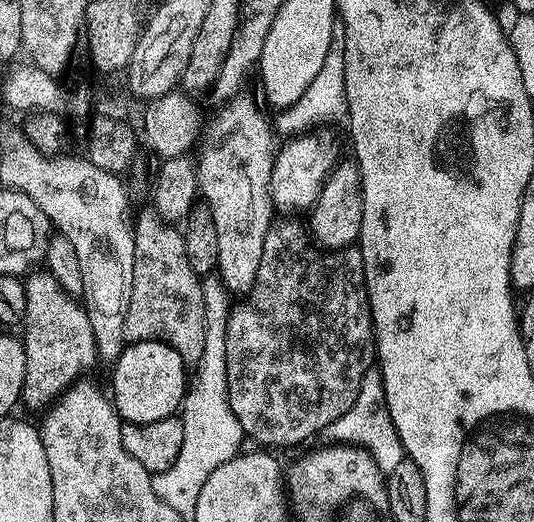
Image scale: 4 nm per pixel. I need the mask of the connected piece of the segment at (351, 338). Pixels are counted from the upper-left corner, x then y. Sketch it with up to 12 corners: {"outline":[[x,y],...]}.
{"outline":[[271,221],[226,321],[247,439],[298,446],[375,365],[362,252]]}

